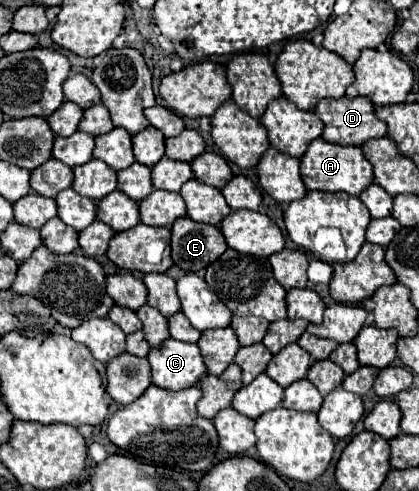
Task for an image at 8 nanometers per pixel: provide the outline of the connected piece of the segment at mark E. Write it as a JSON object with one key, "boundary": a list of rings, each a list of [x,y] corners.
{"boundary":[[[179,218],[171,226],[171,234],[171,258],[185,272],[207,268],[227,250],[221,230],[211,224]]]}

